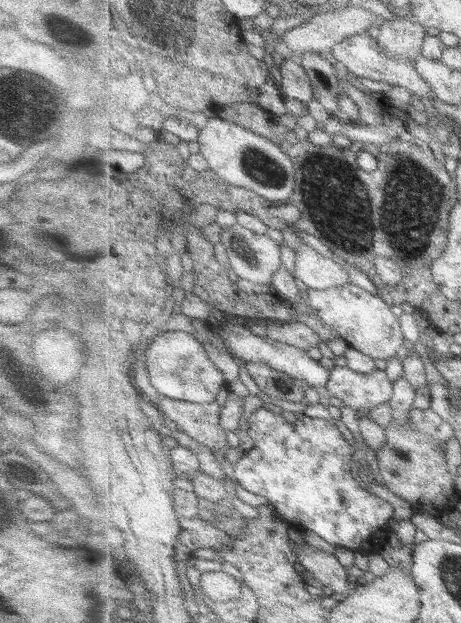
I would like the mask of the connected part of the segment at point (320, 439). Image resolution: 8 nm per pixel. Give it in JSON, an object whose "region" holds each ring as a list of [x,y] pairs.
{"region":[[[263,406],[249,417],[248,424],[254,448],[235,464],[234,478],[243,488],[269,499],[276,508],[276,514],[280,514],[287,524],[300,531],[311,530],[332,545],[370,555],[379,552],[389,542],[389,535],[393,531],[390,521],[395,516],[395,508],[355,480],[351,472],[354,462],[359,459],[359,447],[343,436],[333,420],[302,416],[291,423],[285,416],[277,415]]]}

